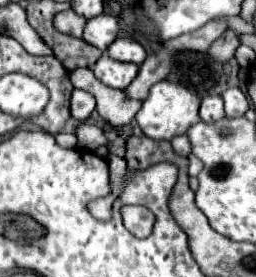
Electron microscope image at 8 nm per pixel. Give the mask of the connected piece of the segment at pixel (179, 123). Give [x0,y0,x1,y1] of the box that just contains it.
[135,82,199,140]

